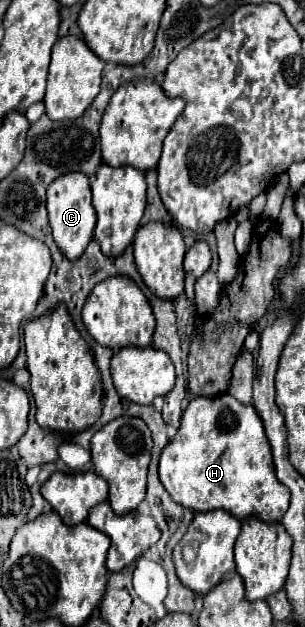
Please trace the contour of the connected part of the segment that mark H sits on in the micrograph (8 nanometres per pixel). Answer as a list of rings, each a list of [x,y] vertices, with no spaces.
[[[229,393],[217,397],[191,399],[187,409],[183,411],[181,425],[173,441],[169,441],[169,445],[161,451],[159,479],[165,485],[171,499],[191,511],[227,509],[241,521],[245,517],[259,517],[261,521],[275,523],[281,521],[283,513],[289,507],[289,489],[283,487],[275,475],[271,445],[267,441],[259,413],[253,405],[245,405]]]

